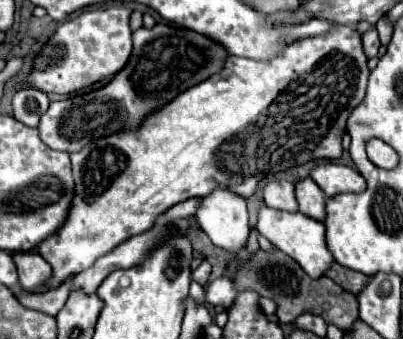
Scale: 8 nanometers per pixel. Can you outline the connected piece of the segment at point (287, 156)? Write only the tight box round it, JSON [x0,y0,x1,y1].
[33,25,369,293]

